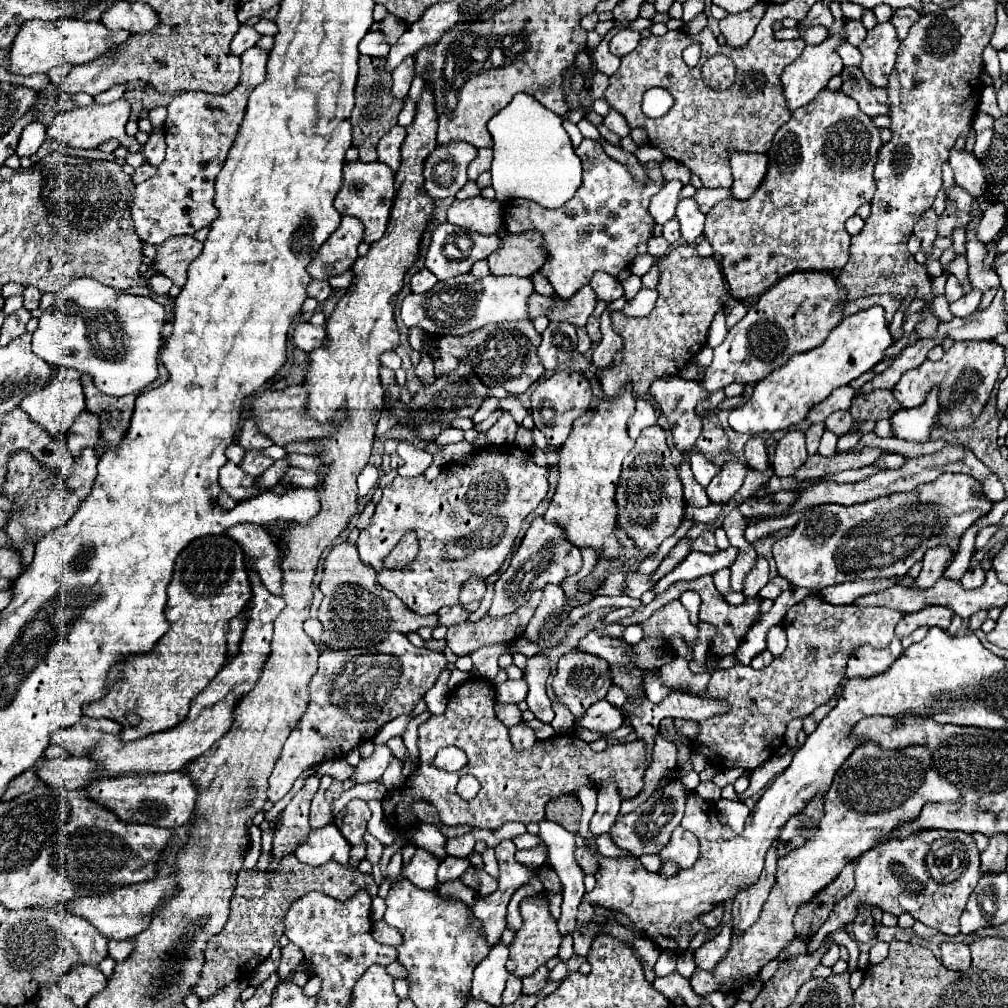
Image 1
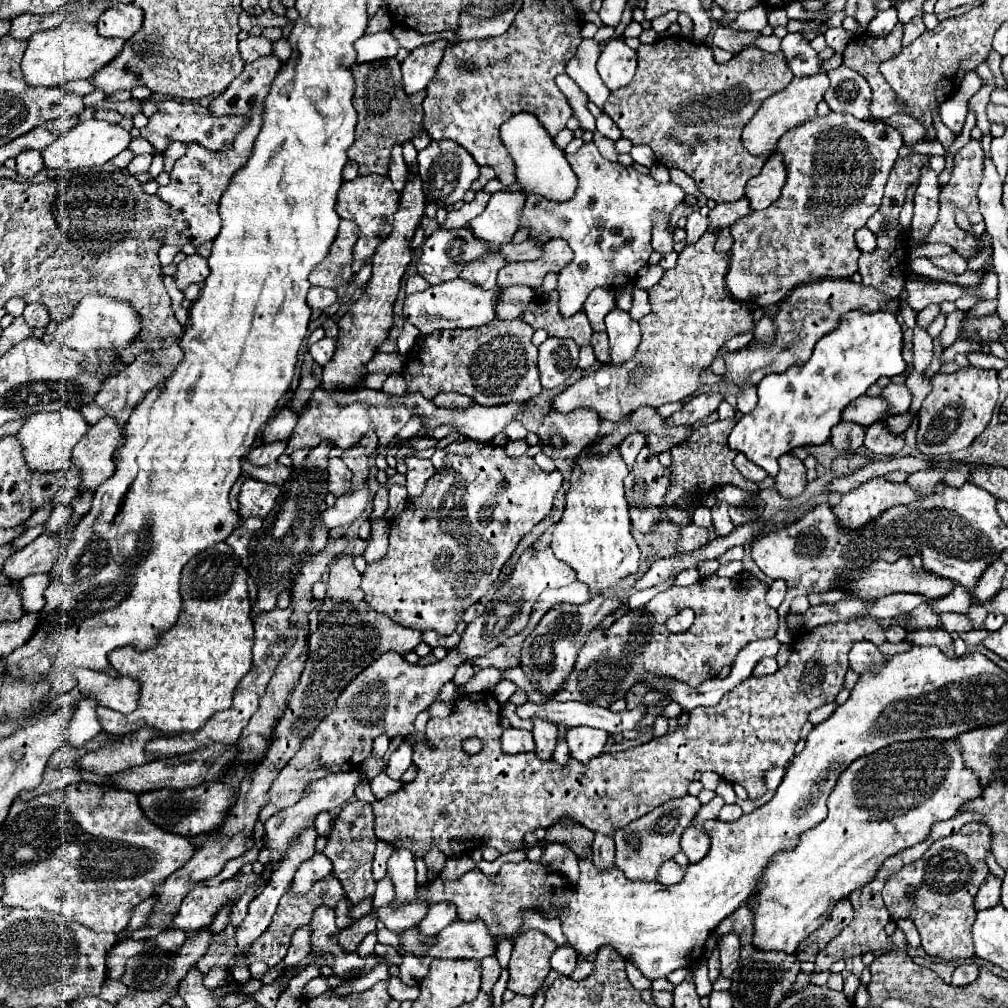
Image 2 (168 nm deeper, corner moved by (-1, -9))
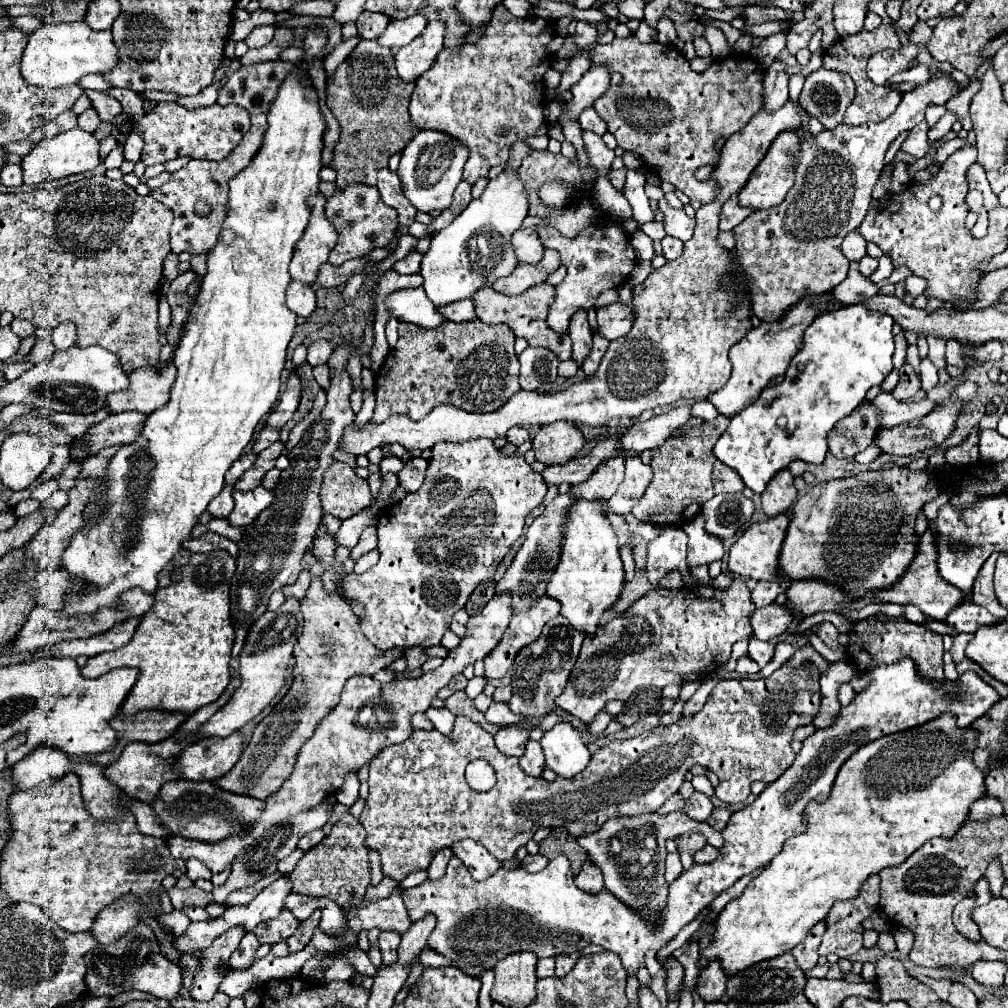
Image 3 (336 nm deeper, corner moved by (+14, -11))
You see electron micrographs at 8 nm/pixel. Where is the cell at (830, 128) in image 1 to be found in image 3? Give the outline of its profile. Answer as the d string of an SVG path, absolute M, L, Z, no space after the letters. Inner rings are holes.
M944 77L930 79L926 85L904 93L898 109L880 123L864 123L858 127L840 125L834 129L824 129L818 135L800 131L800 151L796 155L790 155L790 159L794 161L794 187L784 197L784 203L770 209L754 211L752 215L748 215L748 219L744 219L744 223L732 229L736 237L734 261L746 275L748 293L752 299L752 311L760 321L776 321L788 307L798 303L804 295L828 293L846 279L848 259L840 251L840 243L850 231L858 229L860 223L864 221L866 211L872 203L872 189L884 169L884 155L890 143L902 131L910 131L924 119L926 105L930 103L944 105L958 89L960 85L956 81L948 81ZM790 207L792 207L792 235L788 223Z

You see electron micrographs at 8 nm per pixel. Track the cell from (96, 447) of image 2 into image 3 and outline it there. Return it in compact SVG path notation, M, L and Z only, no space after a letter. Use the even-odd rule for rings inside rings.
M124 411L108 415L104 421L92 425L76 447L86 451L86 455L96 455L102 449L132 443L140 433L140 425L146 421L146 415L136 411Z

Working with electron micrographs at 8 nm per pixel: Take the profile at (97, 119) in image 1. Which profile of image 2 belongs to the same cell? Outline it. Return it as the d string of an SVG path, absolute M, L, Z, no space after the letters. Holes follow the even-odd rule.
M89 119L79 123L75 129L65 133L63 137L55 139L47 149L43 149L43 161L47 169L61 169L61 171L75 171L83 167L97 167L113 157L117 157L123 149L127 149L131 143L131 135L121 129L119 125L111 125L107 121Z

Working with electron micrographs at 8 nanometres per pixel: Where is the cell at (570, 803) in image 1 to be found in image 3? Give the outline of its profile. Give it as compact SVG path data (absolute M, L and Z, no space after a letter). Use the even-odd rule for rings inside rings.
M558 827L552 829L550 835L544 841L540 841L540 853L546 855L548 859L554 859L560 853L566 855L568 861L570 861L570 865L572 865L572 873L574 875L578 875L582 863L588 857L586 851L578 845L578 841L572 835L568 835L568 831L558 829Z

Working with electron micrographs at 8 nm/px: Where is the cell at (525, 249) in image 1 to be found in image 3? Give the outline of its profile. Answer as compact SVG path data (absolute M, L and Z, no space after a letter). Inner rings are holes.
M546 249L540 263L536 263L536 265L520 263L512 275L508 275L504 279L496 279L496 283L492 287L504 295L518 295L518 293L526 291L528 287L546 281L546 277L552 271L556 271L558 267L560 267L558 251Z

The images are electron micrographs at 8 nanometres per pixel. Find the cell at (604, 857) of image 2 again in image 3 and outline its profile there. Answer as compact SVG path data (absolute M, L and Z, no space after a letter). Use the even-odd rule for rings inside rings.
M590 859L582 865L578 877L576 877L576 885L582 889L582 891L588 891L588 893L598 893L604 889L604 879L600 875L600 867L592 865Z

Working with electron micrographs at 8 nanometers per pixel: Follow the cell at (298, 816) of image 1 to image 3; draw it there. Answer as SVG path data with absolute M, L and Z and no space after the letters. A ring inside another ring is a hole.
M232 927L224 935L216 937L214 943L200 953L200 973L194 977L190 995L196 1001L210 1001L218 991L218 985L226 977L228 959L244 937L244 927Z

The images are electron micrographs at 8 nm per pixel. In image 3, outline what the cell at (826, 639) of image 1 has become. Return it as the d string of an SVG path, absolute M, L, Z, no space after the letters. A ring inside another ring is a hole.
M804 663L802 667L804 667L804 677L802 677L800 673L796 673L798 669L794 669L794 667L790 667L790 665L782 665L778 671L774 671L774 673L772 673L770 677L766 677L766 679L756 679L756 681L754 681L754 679L722 679L722 681L718 681L718 685L714 687L714 691L710 693L710 697L708 697L706 705L702 707L702 711L698 711L698 713L692 715L692 717L680 717L674 725L668 725L668 727L658 725L658 727L654 727L652 731L646 731L646 733L640 735L640 737L608 743L606 747L598 749L598 751L592 755L588 767L586 767L580 775L576 775L576 777L572 777L572 779L558 777L558 779L554 779L554 781L546 781L546 779L542 779L542 777L530 777L530 775L526 775L526 773L520 769L518 759L516 759L516 757L506 757L506 755L502 755L502 753L496 749L496 745L494 745L494 737L492 737L488 731L484 731L478 723L474 723L472 719L468 719L468 717L456 717L454 731L452 731L452 737L450 737L450 739L444 737L444 735L442 735L440 731L436 731L436 729L430 729L430 731L422 731L422 729L420 729L420 731L414 731L414 733L410 735L410 739L406 739L406 743L400 743L400 745L396 745L396 747L386 747L386 749L382 749L382 753L380 753L376 759L372 759L372 763L370 763L370 777L368 777L370 793L368 793L368 797L366 797L366 805L364 805L364 811L362 811L362 815L360 815L360 823L364 825L364 829L366 829L366 833L368 833L368 835L366 835L366 845L372 847L372 849L376 849L376 851L380 853L382 871L384 871L384 875L392 877L394 881L402 881L402 879L404 879L408 873L412 873L412 871L426 869L426 867L430 865L430 861L432 861L432 855L434 855L438 849L452 847L456 841L462 841L462 839L474 839L474 841L482 843L496 859L504 861L504 859L512 859L514 853L516 853L516 849L522 847L522 845L526 845L526 843L532 839L532 835L534 835L534 831L536 831L538 827L566 827L566 825L568 825L568 833L570 833L572 837L580 837L580 835L588 835L588 833L592 833L592 831L598 831L598 829L602 827L602 823L608 821L608 817L612 819L612 817L620 817L620 815L642 815L642 813L658 811L658 809L664 805L664 801L666 801L672 793L678 791L678 787L682 785L684 775L686 775L696 763L700 763L702 767L710 769L712 773L716 773L720 783L714 791L720 801L730 803L730 805L732 805L732 803L744 803L746 797L750 795L750 787L752 787L754 781L772 783L772 781L776 781L776 779L782 775L784 769L790 767L790 763L792 763L794 757L796 757L796 753L790 749L790 739L792 739L794 729L796 729L798 725L810 723L812 717L814 717L814 715L818 713L818 709L820 709L820 693L812 693L812 691L810 691L810 683L808 683L808 679L810 679L810 667L808 667L806 663ZM474 759L488 759L488 761L492 763L492 767L494 767L494 771L496 771L496 779L498 779L494 789L490 789L490 791L486 791L486 793L476 793L476 791L472 791L472 789L468 787L468 783L464 781L464 769L466 769L466 765L468 765L470 761L474 761Z

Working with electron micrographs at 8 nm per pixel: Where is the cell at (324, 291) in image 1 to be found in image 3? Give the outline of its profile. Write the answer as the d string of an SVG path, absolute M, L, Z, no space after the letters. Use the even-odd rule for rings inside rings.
M292 281L288 291L286 291L286 303L296 315L308 317L314 311L314 307L316 307L314 287L306 287L304 283Z

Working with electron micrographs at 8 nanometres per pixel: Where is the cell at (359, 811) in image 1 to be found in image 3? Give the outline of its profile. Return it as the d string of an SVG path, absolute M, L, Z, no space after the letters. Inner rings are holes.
M344 813L334 825L330 835L324 837L320 845L312 851L306 851L304 857L298 861L294 871L290 873L292 891L314 895L314 897L328 897L340 907L354 907L362 901L364 891L370 883L370 867L368 867L368 849L364 847L364 827L352 815Z

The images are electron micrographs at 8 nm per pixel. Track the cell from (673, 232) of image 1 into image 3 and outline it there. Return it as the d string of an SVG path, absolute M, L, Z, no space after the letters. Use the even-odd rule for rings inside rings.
M666 235L666 237L662 239L662 251L664 251L666 261L674 261L674 259L678 259L678 257L682 255L682 245L684 245L684 243L682 243L680 239Z

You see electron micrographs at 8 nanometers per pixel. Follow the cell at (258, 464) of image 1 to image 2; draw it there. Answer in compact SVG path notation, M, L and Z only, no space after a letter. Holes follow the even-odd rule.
M275 441L275 443L265 443L265 445L259 445L255 449L251 449L249 453L249 461L257 467L263 467L263 465L271 465L279 459L279 455L285 451L287 447L287 441Z

